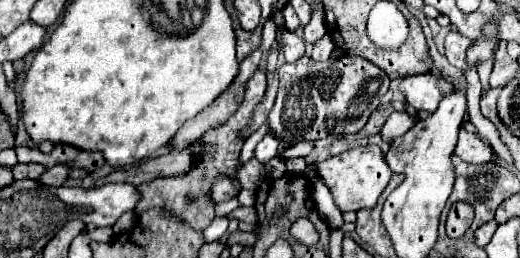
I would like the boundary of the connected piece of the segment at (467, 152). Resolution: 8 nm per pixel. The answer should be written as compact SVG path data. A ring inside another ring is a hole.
M460 130L458 136L458 146L454 150L454 154L464 160L464 162L472 162L472 164L482 164L482 162L492 162L490 158L490 146L486 142L482 142L478 138L478 134L468 132L468 130Z

